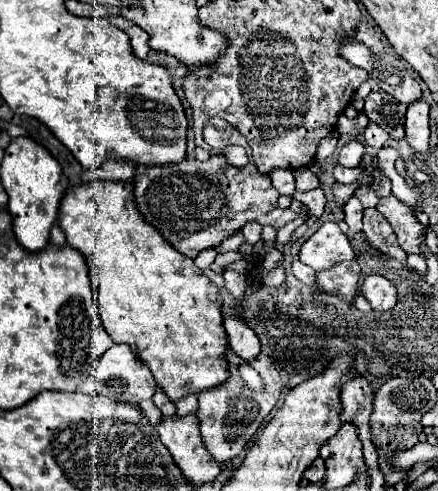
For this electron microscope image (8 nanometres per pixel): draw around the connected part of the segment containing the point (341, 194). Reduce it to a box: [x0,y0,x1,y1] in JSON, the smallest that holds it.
[332,182,358,208]

